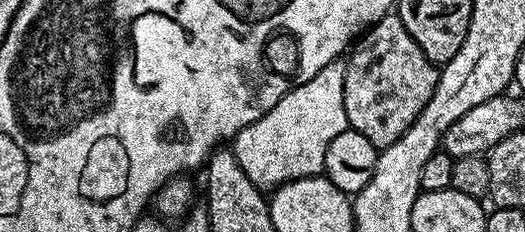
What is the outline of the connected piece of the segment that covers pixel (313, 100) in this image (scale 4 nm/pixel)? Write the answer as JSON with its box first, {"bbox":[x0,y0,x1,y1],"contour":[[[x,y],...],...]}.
{"bbox":[234,59,348,190],"contour":[[[343,59],[322,66],[310,82],[291,88],[269,112],[262,114],[234,138],[234,151],[246,178],[261,190],[275,190],[289,180],[319,176],[326,162],[326,146],[348,128],[344,105]]]}

